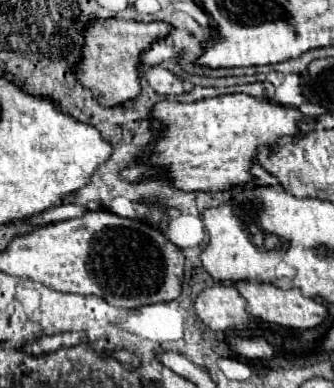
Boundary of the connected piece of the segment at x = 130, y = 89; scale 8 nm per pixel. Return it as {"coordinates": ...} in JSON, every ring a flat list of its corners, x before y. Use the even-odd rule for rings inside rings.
{"coordinates":[[101,19,95,21,85,31,85,49,83,61,77,65,77,79,97,97,103,107,121,107,127,101,133,101,141,93,139,85,139,67,141,53,145,53,153,41,167,37,173,31,169,23,137,23,125,19]]}

